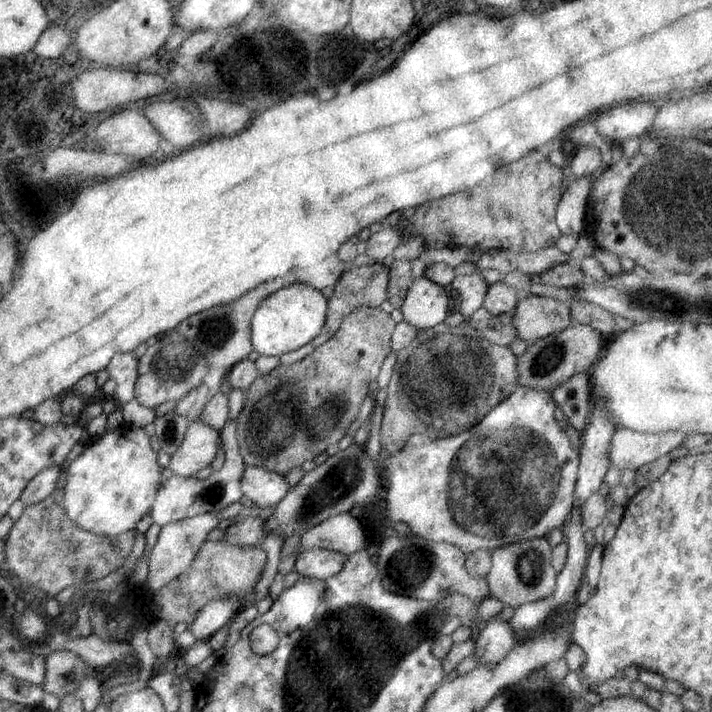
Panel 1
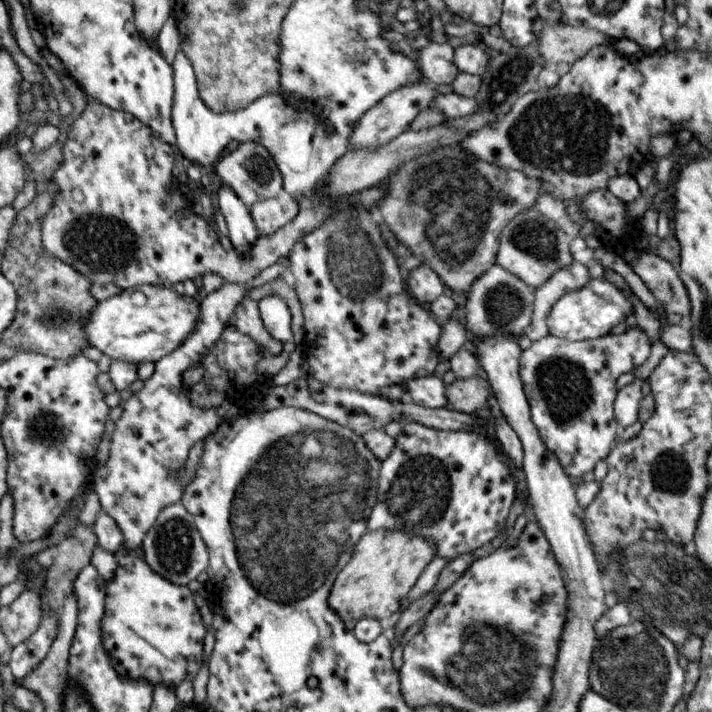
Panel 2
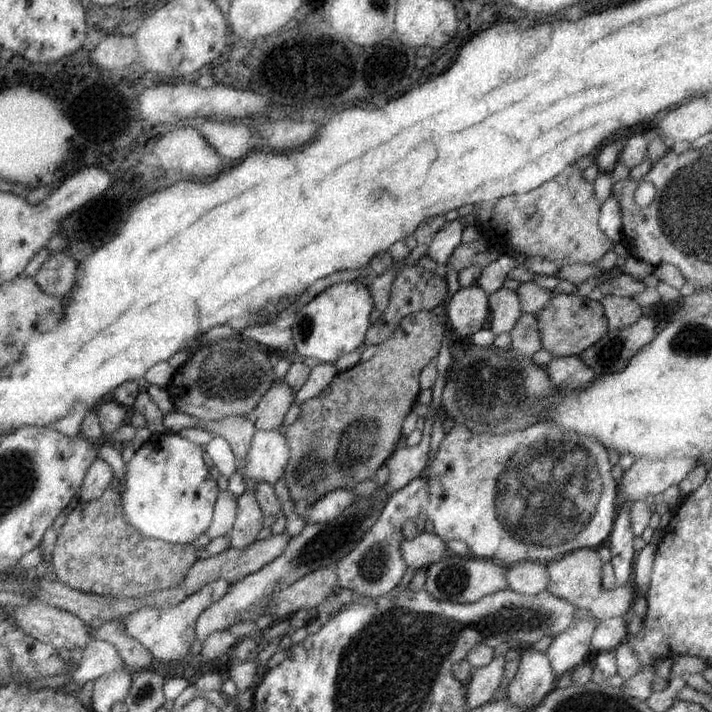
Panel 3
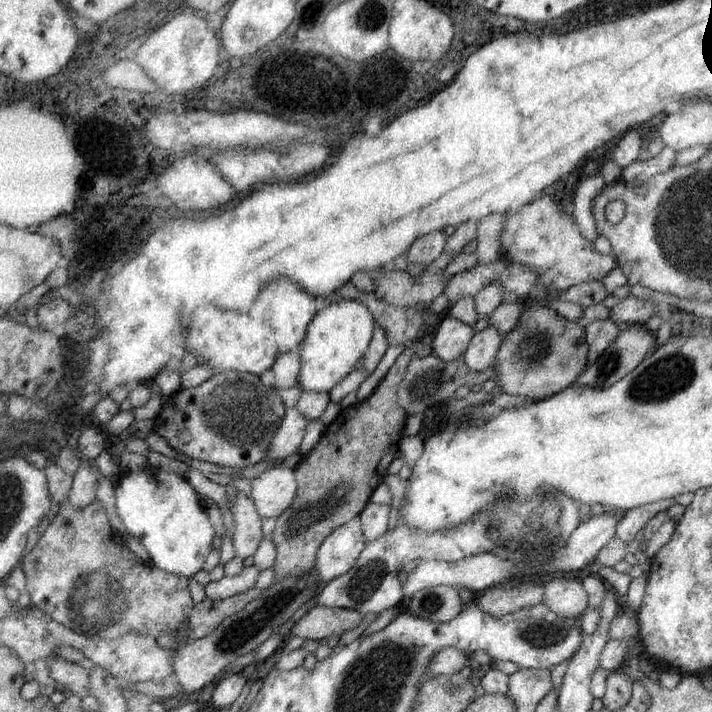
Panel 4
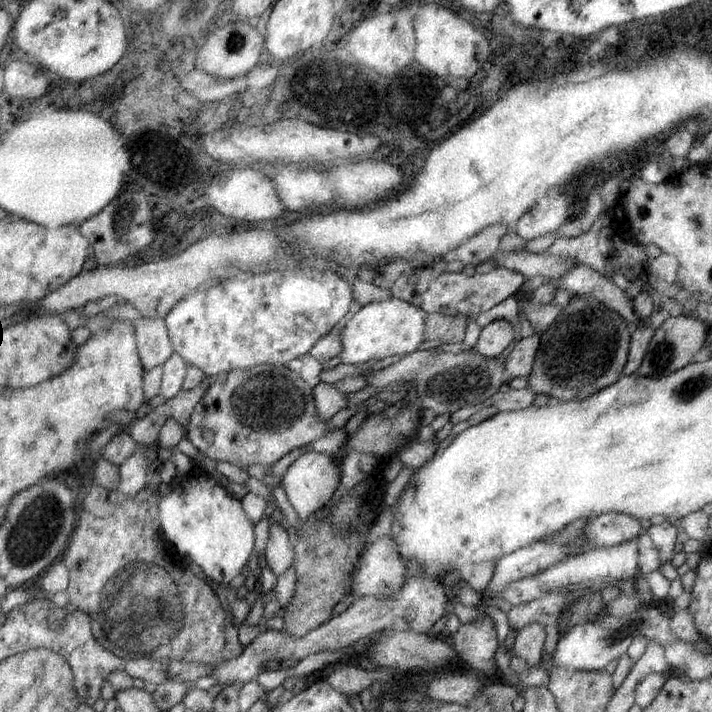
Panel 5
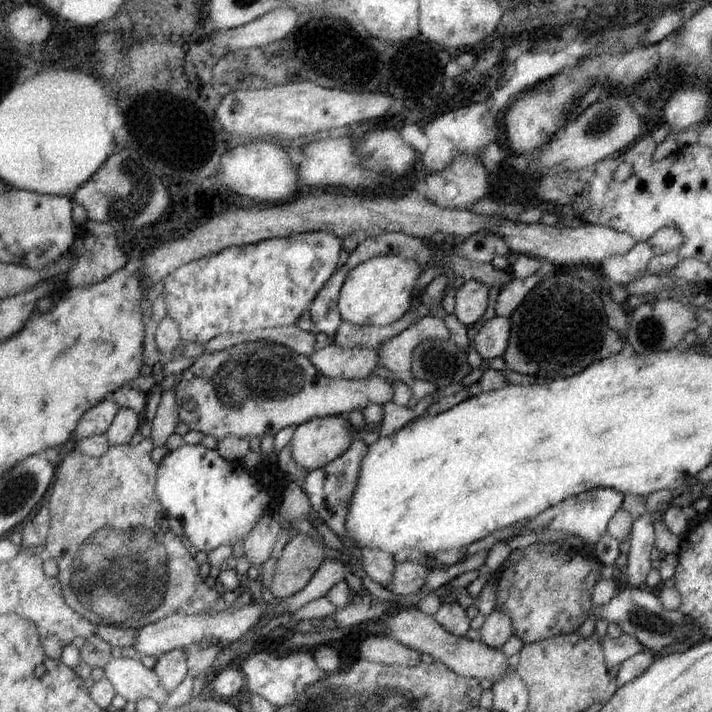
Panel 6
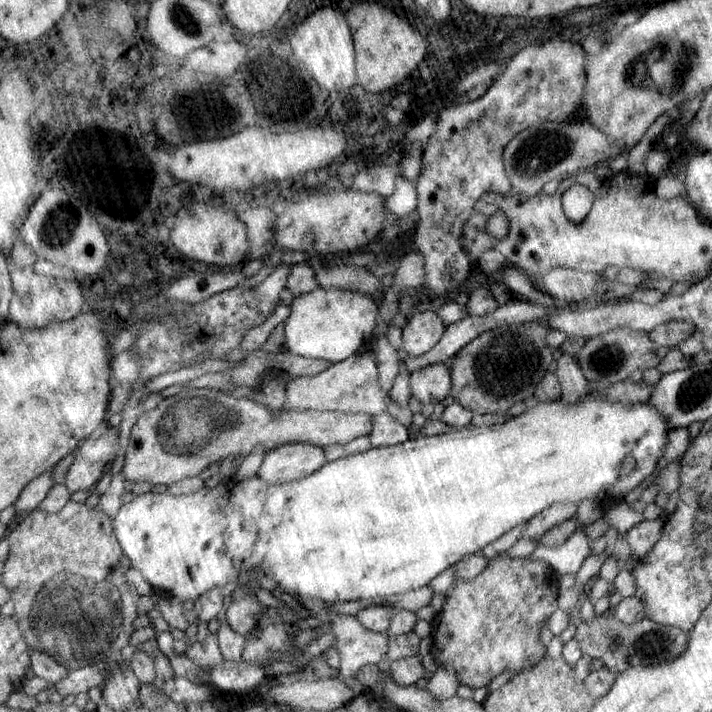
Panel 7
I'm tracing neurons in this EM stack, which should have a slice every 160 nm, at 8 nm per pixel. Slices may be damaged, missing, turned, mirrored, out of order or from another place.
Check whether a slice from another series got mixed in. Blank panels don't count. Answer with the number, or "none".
2

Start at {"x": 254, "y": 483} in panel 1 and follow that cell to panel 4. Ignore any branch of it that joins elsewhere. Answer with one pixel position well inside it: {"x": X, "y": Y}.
{"x": 343, "y": 547}

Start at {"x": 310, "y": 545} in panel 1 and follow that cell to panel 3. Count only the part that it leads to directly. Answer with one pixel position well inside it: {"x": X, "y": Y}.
{"x": 418, "y": 554}

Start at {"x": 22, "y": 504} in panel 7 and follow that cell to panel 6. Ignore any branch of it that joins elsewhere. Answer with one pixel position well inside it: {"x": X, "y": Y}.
{"x": 96, "y": 420}

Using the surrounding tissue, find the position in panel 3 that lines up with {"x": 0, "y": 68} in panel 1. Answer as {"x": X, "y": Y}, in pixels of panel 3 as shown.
{"x": 41, "y": 82}

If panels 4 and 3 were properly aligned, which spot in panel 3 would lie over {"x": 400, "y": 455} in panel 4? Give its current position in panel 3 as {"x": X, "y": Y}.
{"x": 417, "y": 418}

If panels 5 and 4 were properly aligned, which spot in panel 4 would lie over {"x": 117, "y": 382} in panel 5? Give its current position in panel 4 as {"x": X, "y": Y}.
{"x": 83, "y": 385}

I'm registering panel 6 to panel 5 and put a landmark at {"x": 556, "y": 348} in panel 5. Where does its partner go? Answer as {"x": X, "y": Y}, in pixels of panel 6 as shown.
{"x": 531, "y": 326}

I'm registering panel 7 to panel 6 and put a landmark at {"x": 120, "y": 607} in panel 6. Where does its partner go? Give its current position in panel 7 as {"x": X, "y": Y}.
{"x": 71, "y": 647}

